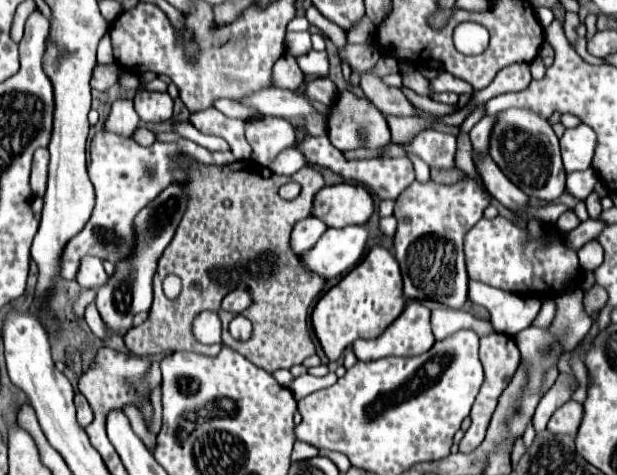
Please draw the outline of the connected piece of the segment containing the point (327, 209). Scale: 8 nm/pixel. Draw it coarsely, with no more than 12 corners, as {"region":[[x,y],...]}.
{"region":[[346,182],[320,188],[312,216],[328,228],[366,224],[368,190]]}

